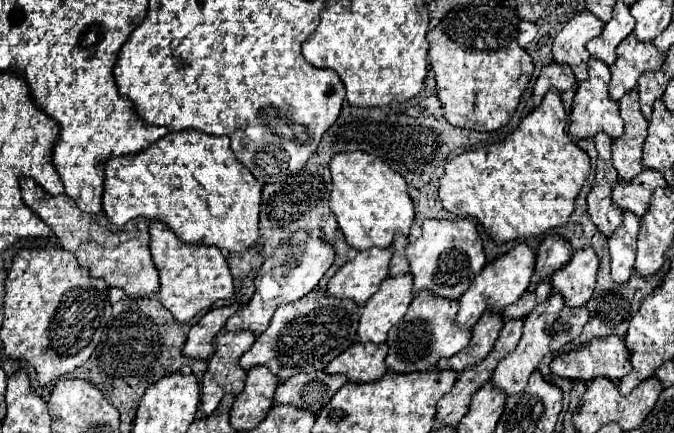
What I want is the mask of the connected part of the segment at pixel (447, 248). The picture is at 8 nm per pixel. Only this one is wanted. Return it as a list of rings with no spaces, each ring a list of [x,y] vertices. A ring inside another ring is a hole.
[[[470,219],[424,221],[422,235],[406,247],[406,259],[410,263],[410,275],[414,277],[414,293],[418,293],[420,289],[428,289],[432,295],[452,301],[460,299],[472,279],[482,271],[486,261],[482,239]]]

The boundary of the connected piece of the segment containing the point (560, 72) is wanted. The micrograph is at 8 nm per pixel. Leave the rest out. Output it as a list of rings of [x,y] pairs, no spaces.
[[[550,63],[548,67],[544,67],[544,73],[550,75],[550,83],[552,83],[552,89],[556,91],[568,91],[572,85],[574,85],[574,75],[570,71],[570,67],[566,65],[556,65],[556,63]]]

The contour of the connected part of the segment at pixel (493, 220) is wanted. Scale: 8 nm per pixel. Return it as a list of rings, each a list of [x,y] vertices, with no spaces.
[[[548,91],[540,107],[510,137],[448,161],[438,191],[446,211],[478,219],[486,235],[496,245],[502,245],[540,237],[550,229],[566,225],[588,177],[590,159],[566,133],[566,111],[560,95]]]

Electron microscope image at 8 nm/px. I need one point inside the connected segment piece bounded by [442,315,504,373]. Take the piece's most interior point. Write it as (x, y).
(483, 339)

